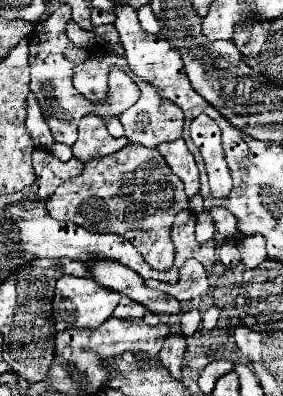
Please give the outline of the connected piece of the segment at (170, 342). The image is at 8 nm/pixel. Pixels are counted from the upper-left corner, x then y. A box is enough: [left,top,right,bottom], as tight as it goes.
[158,332,186,380]

